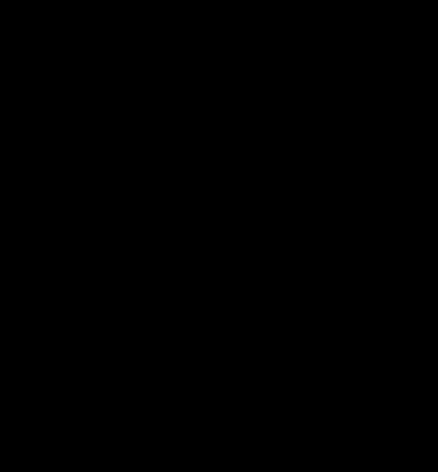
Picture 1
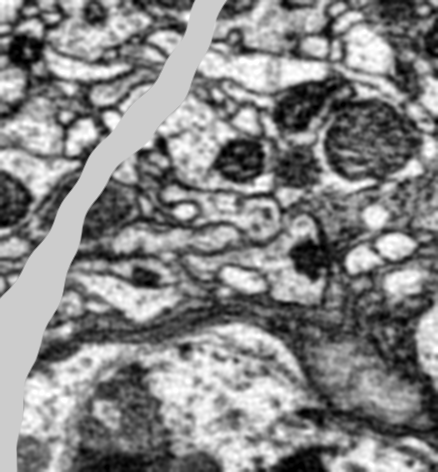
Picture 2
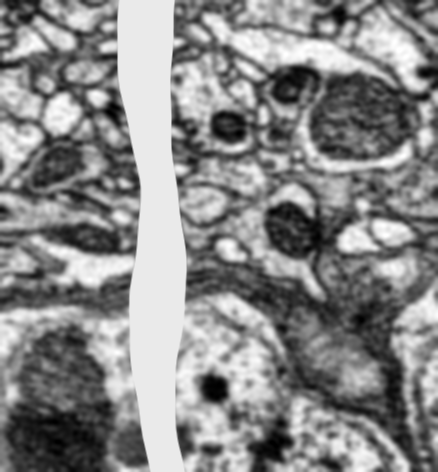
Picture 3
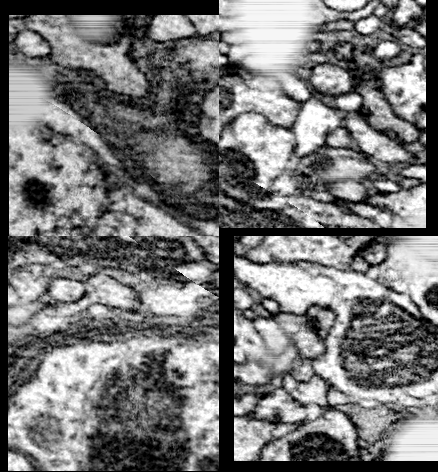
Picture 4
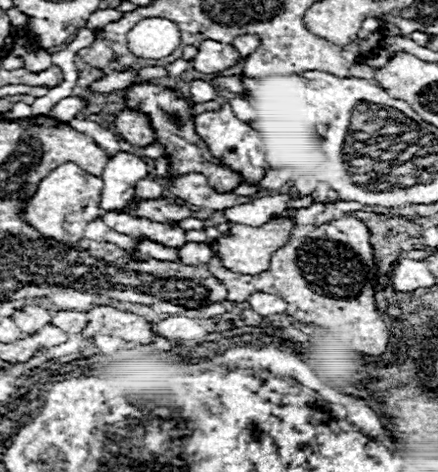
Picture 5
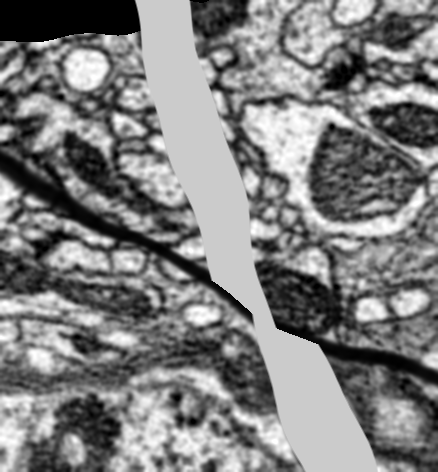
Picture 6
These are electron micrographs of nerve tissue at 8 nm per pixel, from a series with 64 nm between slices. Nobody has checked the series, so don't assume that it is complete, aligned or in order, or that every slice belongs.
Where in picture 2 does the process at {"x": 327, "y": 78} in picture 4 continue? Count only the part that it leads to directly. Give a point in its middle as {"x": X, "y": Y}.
{"x": 103, "y": 96}

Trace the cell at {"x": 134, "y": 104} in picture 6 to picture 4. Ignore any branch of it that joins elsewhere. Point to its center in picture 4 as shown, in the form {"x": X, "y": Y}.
{"x": 407, "y": 11}

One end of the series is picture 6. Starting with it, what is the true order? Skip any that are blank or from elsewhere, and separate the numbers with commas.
6, 5, 4, 3, 2

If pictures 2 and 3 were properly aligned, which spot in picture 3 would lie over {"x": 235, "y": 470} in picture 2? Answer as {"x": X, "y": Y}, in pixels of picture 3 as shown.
{"x": 212, "y": 439}

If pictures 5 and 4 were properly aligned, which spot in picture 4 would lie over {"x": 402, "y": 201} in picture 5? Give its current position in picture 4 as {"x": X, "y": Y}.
{"x": 397, "y": 398}

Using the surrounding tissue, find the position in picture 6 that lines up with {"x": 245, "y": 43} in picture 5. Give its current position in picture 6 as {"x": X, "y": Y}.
{"x": 219, "y": 59}

